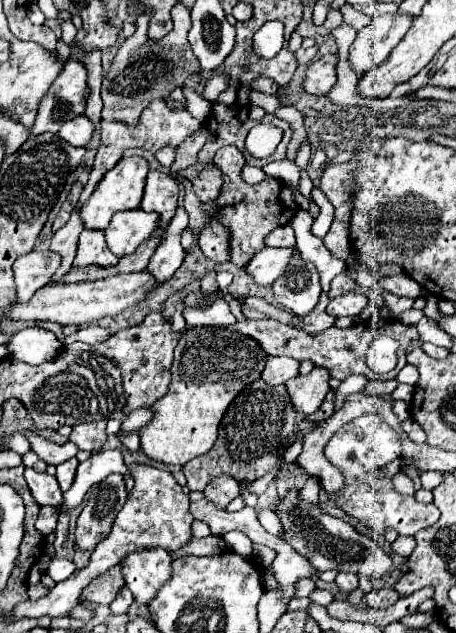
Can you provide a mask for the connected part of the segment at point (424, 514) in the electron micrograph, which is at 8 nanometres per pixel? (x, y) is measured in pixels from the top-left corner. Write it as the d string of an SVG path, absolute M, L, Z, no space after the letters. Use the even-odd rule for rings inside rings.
M368 413L344 425L328 441L324 455L336 469L340 469L344 477L344 487L336 493L328 493L330 499L336 507L358 519L372 533L396 529L398 535L416 535L420 529L426 529L438 521L440 511L434 505L424 505L414 497L400 495L394 489L392 479L384 475L382 469L402 455L402 447L400 435L380 415Z

